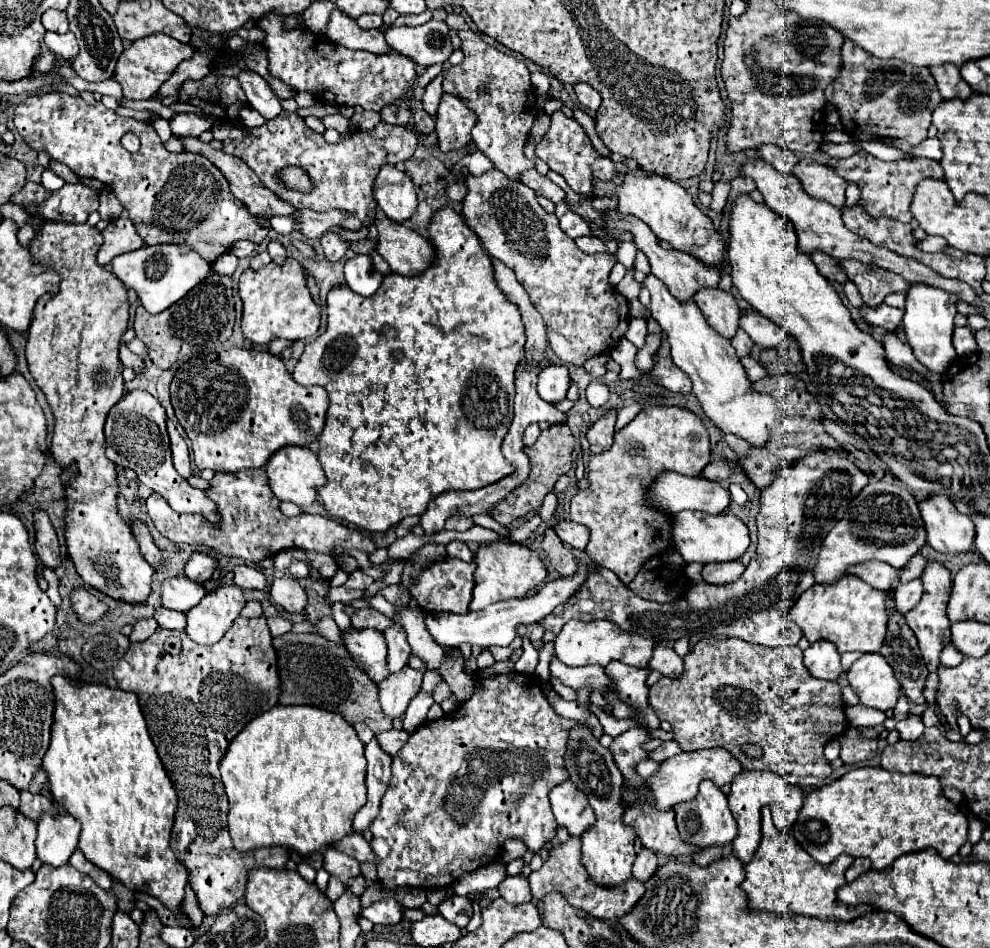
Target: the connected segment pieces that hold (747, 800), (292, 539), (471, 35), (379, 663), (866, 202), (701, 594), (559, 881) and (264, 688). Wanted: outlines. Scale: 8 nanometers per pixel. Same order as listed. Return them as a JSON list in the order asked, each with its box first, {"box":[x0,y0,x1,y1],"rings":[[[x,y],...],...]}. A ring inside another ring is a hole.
[{"box":[729,771,803,863],"rings":[[[741,771],[731,781],[731,795],[729,795],[729,809],[737,821],[737,837],[733,839],[733,851],[743,861],[749,863],[753,853],[761,841],[761,807],[769,807],[773,813],[773,821],[779,831],[789,833],[793,827],[801,807],[803,807],[803,791],[797,785],[789,785],[781,775],[769,771]]]},{"box":[147,469,377,563],"rings":[[[245,469],[241,473],[217,473],[211,481],[211,489],[207,491],[209,497],[217,503],[221,515],[221,529],[215,529],[205,517],[177,513],[169,507],[169,503],[159,495],[153,493],[147,499],[147,511],[153,519],[155,529],[173,543],[191,543],[191,545],[205,545],[215,549],[217,553],[241,557],[245,561],[259,563],[265,557],[273,557],[283,549],[303,549],[303,551],[319,551],[329,553],[331,547],[339,545],[343,549],[361,549],[373,553],[377,547],[375,543],[361,531],[349,529],[339,521],[323,515],[309,515],[301,513],[297,517],[285,517],[279,511],[279,499],[269,489],[265,469]]]},{"box":[443,13,535,181],"rings":[[[449,13],[445,23],[457,31],[461,39],[461,51],[465,59],[443,71],[443,89],[449,95],[461,97],[461,101],[477,113],[477,125],[473,127],[475,147],[491,159],[495,169],[505,173],[513,181],[521,181],[525,169],[533,169],[535,161],[523,155],[529,129],[535,119],[535,91],[531,87],[529,69],[523,59],[501,53],[499,49],[485,43],[461,15]]]},{"box":[343,629,389,683],"rings":[[[351,629],[349,633],[343,633],[343,641],[347,651],[351,653],[353,661],[375,681],[381,683],[389,671],[387,671],[387,645],[383,633],[377,633],[375,629],[357,631]]]},{"box":[827,151,943,223],"rings":[[[857,151],[855,155],[847,157],[847,159],[829,159],[827,165],[831,169],[835,169],[835,173],[839,177],[843,177],[849,183],[855,183],[861,191],[861,199],[859,205],[871,215],[871,217],[893,217],[901,223],[909,223],[911,221],[911,199],[915,193],[915,187],[921,179],[929,177],[929,179],[941,179],[943,169],[939,165],[939,161],[933,159],[925,159],[925,157],[911,157],[909,161],[879,161],[873,155],[869,155],[867,151]]]},{"box":[541,451,869,647],"rings":[[[833,451],[809,453],[803,461],[783,469],[775,483],[761,491],[761,509],[757,513],[759,543],[757,553],[747,565],[745,573],[725,585],[697,583],[687,589],[685,597],[673,603],[655,603],[637,597],[617,575],[605,567],[593,567],[589,581],[581,585],[565,605],[559,605],[549,617],[541,621],[547,631],[559,633],[569,619],[595,621],[609,619],[623,631],[655,637],[657,641],[675,643],[681,637],[737,637],[753,645],[781,647],[797,645],[803,637],[801,629],[787,621],[785,613],[793,601],[815,585],[813,569],[821,551],[821,541],[833,525],[845,515],[853,497],[869,483],[869,477],[859,471],[849,457]]]},{"box":[527,837,645,921],"rings":[[[569,837],[567,843],[561,843],[561,845],[553,847],[551,853],[549,853],[549,859],[543,863],[543,867],[539,871],[531,873],[527,879],[531,883],[533,897],[541,899],[547,893],[563,893],[563,897],[569,901],[569,905],[573,905],[577,909],[583,909],[585,913],[589,913],[597,919],[603,919],[603,921],[621,919],[625,913],[629,913],[629,909],[633,909],[633,905],[645,893],[643,883],[639,883],[635,879],[629,879],[623,885],[609,887],[609,889],[593,885],[587,877],[585,867],[581,865],[581,839],[579,837]]]},{"box":[113,617,289,915],"rings":[[[237,617],[231,629],[223,635],[223,639],[211,647],[193,643],[187,635],[181,637],[183,651],[179,655],[169,655],[163,649],[163,641],[171,631],[157,629],[149,639],[141,643],[131,643],[125,657],[121,657],[119,665],[113,667],[113,675],[119,683],[121,691],[133,691],[139,697],[139,705],[143,709],[143,717],[147,721],[151,739],[159,751],[165,771],[169,773],[177,795],[179,805],[175,813],[175,825],[171,833],[171,849],[175,857],[187,867],[189,883],[199,899],[199,907],[205,915],[219,915],[221,911],[231,909],[235,903],[243,899],[245,877],[255,867],[271,867],[283,869],[289,861],[289,849],[285,847],[261,847],[255,851],[237,851],[233,847],[229,829],[227,829],[227,795],[223,789],[219,763],[235,739],[235,735],[255,717],[263,715],[271,707],[279,703],[281,683],[277,675],[277,653],[273,649],[273,637],[269,633],[265,617],[245,619]]]}]

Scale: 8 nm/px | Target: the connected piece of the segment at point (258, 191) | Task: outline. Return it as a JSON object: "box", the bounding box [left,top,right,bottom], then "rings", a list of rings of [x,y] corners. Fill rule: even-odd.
{"box":[181,137,295,219],"rings":[[[183,137],[181,141],[183,141],[183,149],[185,149],[185,151],[205,155],[205,157],[209,157],[209,161],[213,161],[213,165],[217,165],[217,169],[221,169],[221,173],[223,173],[225,179],[229,181],[229,189],[231,189],[233,197],[237,197],[239,201],[243,201],[243,203],[247,205],[247,209],[249,209],[251,215],[259,215],[259,217],[263,217],[263,219],[269,219],[271,215],[289,215],[289,217],[293,215],[295,207],[287,205],[285,201],[277,199],[269,189],[265,189],[265,185],[261,185],[259,177],[257,177],[243,161],[237,161],[237,157],[227,155],[227,153],[223,153],[223,151],[215,151],[211,145],[201,143],[197,137]]]}

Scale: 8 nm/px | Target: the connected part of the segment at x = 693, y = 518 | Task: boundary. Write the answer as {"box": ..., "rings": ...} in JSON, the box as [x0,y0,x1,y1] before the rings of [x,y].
{"box":[673,511,749,563],"rings":[[[681,511],[673,519],[673,545],[687,563],[713,563],[735,561],[749,547],[749,529],[733,513],[707,515],[701,511]]]}

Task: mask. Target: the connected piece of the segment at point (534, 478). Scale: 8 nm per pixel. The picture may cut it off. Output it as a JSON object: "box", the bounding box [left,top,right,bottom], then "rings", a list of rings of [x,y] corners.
{"box":[489,423,573,527],"rings":[[[565,423],[551,425],[549,429],[541,431],[541,435],[539,435],[539,439],[533,447],[525,447],[523,451],[525,451],[525,455],[529,457],[529,463],[531,463],[529,477],[517,489],[513,489],[513,493],[509,493],[509,497],[505,501],[501,501],[501,505],[495,505],[493,513],[489,513],[497,523],[501,523],[505,527],[513,519],[523,517],[523,515],[539,509],[541,503],[543,503],[543,497],[553,489],[555,481],[573,467],[573,435],[571,435],[571,431]]]}

